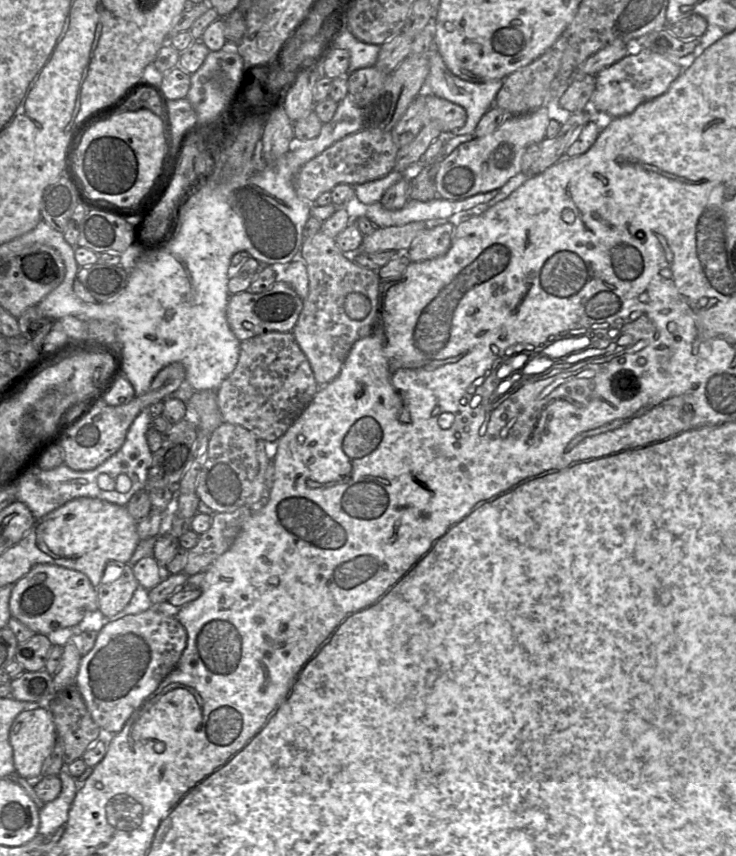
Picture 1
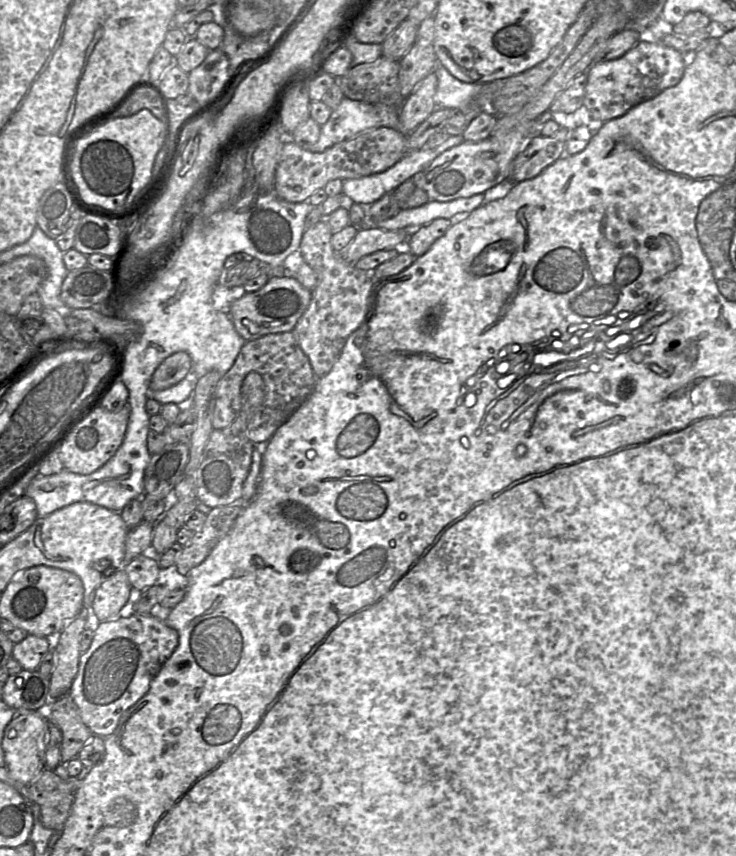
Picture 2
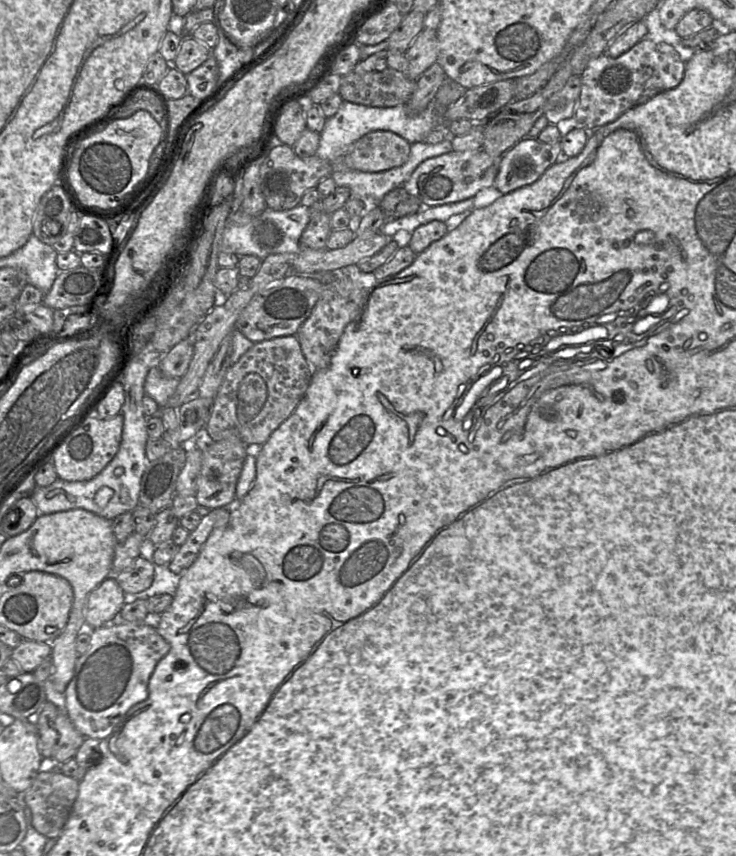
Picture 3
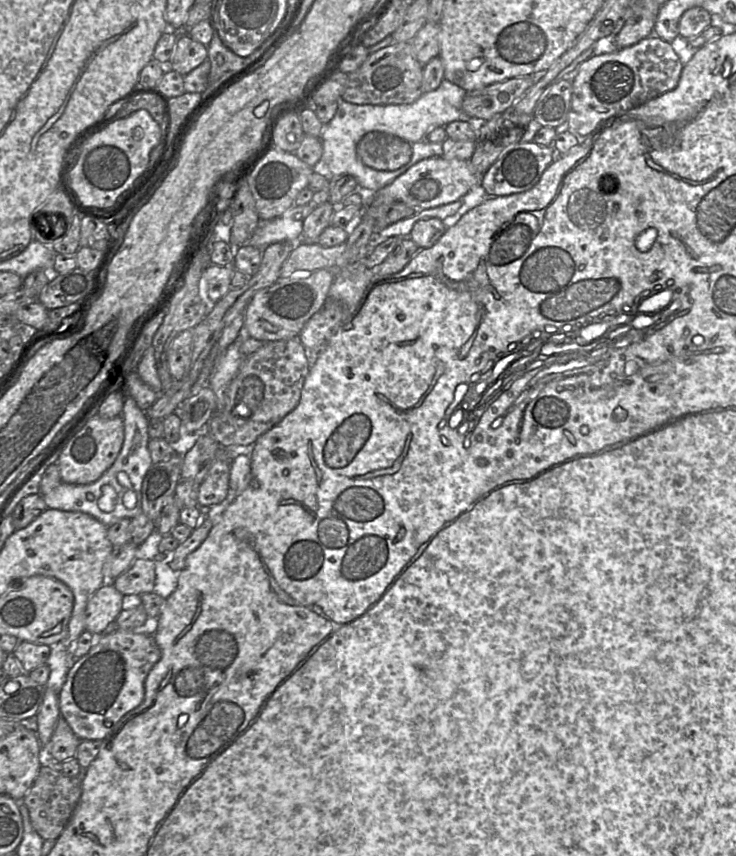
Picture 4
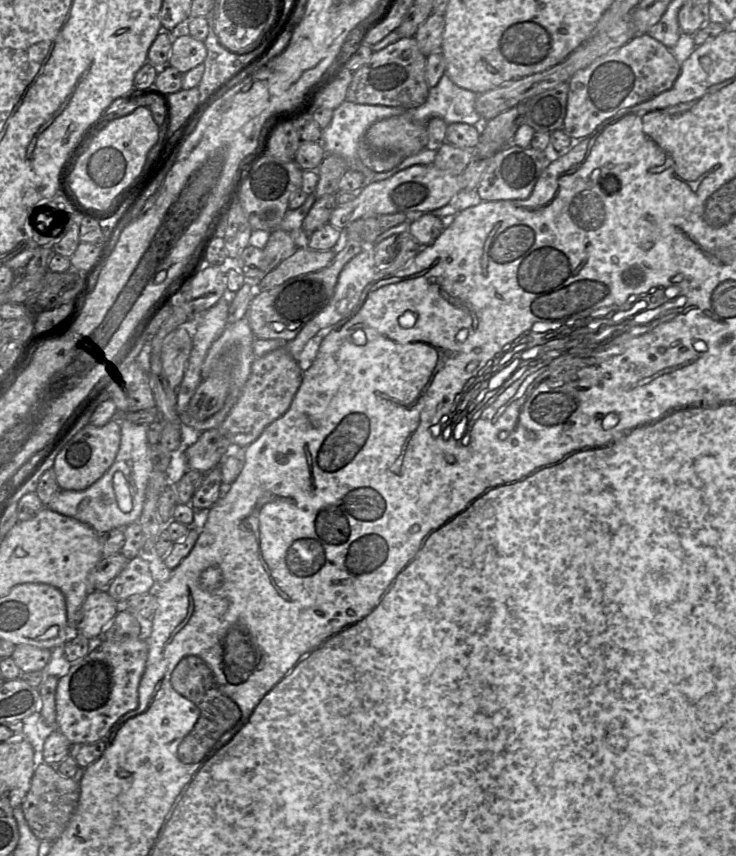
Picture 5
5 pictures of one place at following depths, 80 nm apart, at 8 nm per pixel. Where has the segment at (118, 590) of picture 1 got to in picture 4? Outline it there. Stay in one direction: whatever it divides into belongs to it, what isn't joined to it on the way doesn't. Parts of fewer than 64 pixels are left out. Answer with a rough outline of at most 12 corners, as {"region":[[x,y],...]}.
{"region":[[106,582],[90,597],[85,630],[100,636],[115,624],[124,596]]}

